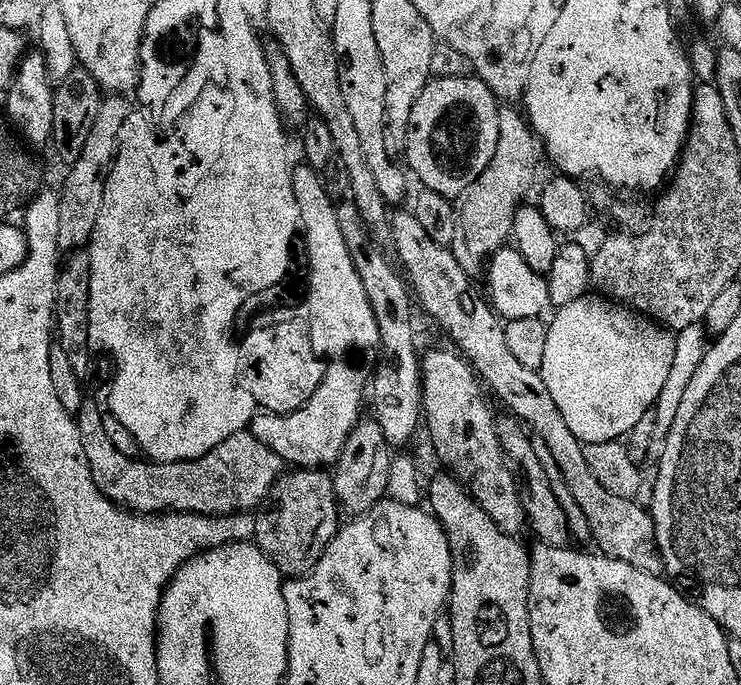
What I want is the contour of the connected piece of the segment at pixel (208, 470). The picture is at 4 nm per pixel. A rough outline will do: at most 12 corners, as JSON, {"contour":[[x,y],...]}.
{"contour":[[92,402],[76,425],[100,493],[133,514],[235,516],[286,471],[251,431],[197,460],[121,454]]}

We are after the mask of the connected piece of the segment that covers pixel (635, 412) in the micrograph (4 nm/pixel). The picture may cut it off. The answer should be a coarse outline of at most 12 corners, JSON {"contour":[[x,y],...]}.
{"contour":[[599,294],[547,325],[540,377],[580,443],[659,400],[676,337]]}

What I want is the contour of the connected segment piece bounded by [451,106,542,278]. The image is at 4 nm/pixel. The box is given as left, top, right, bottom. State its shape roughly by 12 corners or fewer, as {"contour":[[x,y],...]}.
{"contour":[[501,107],[490,166],[455,197],[451,250],[476,278],[511,241],[542,160]]}

